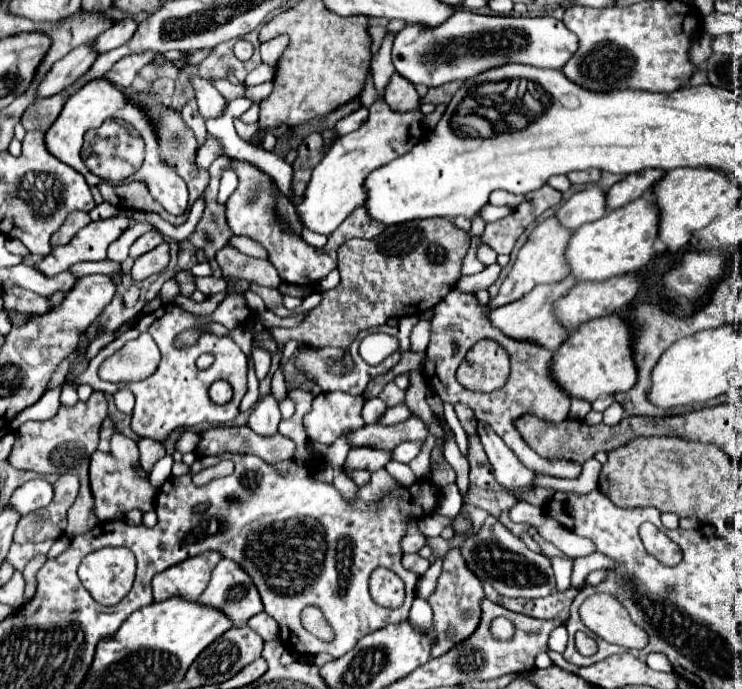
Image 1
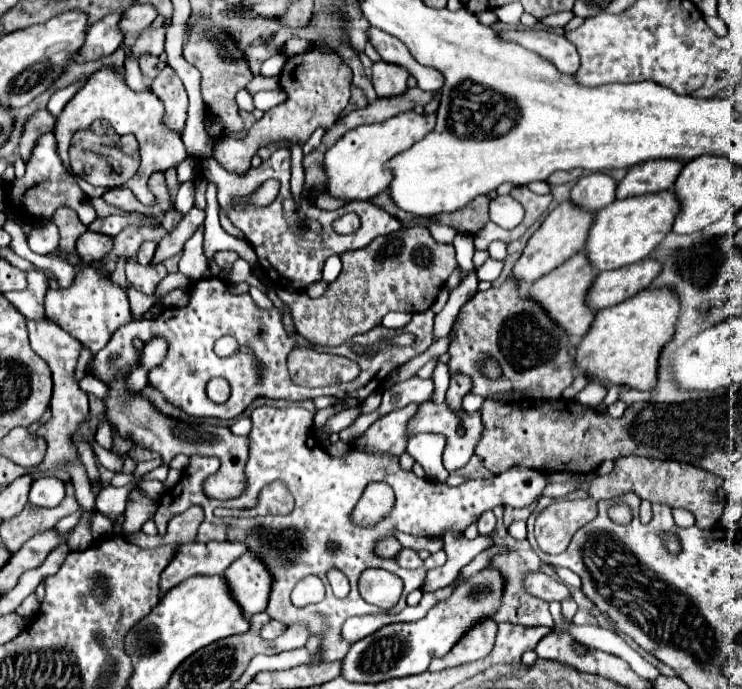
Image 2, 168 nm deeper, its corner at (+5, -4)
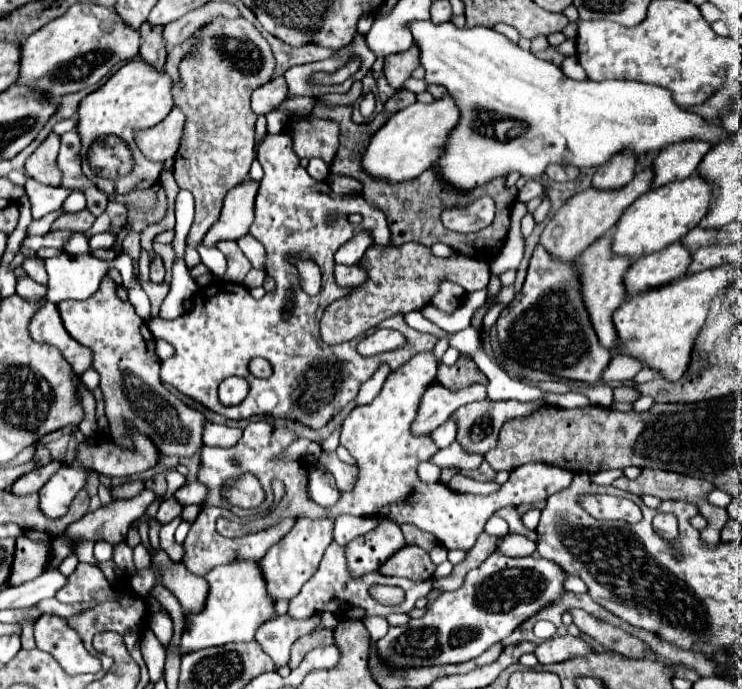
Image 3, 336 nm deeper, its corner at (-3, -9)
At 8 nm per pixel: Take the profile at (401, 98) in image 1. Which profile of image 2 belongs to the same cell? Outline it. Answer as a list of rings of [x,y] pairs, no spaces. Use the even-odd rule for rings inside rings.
[[[384,61],[374,63],[372,83],[378,97],[392,97],[406,91],[408,71],[398,65],[386,65]]]

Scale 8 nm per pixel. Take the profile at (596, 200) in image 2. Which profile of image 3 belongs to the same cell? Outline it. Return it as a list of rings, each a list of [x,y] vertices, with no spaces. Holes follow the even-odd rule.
[[[624,154],[624,158],[618,158],[616,162],[608,162],[608,166],[596,170],[592,178],[592,188],[596,190],[624,188],[634,178],[634,166],[636,166],[636,158],[628,158],[628,154]]]

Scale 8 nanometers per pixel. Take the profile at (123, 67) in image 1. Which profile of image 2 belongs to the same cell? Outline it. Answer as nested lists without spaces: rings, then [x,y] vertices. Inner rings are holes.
[[[158,27],[158,29],[146,29],[140,33],[140,37],[136,39],[136,43],[132,45],[132,51],[136,57],[140,57],[142,53],[152,53],[152,55],[160,55],[164,51],[164,33],[166,27]]]

